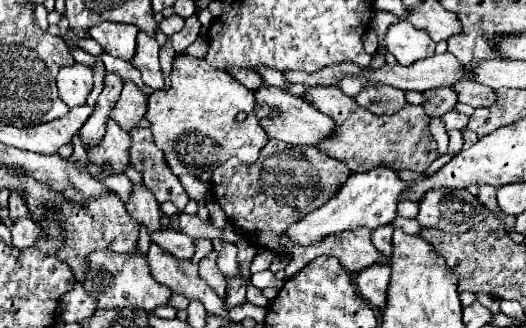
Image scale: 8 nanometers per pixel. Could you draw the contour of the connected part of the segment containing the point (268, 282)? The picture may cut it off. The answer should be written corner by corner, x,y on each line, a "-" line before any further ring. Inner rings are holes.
265,270
265,272
253,274
253,276
251,276
251,284
257,286
259,290
263,290
263,288
277,288
277,290
279,290
279,288
285,284
285,280
279,280
279,278
275,278
273,272

